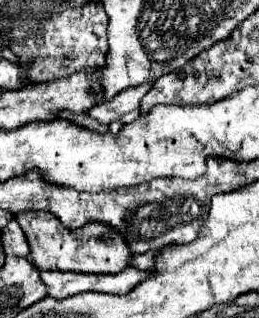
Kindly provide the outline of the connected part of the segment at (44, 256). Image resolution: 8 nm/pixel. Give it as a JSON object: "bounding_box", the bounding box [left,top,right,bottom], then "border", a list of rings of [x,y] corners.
{"bounding_box":[16,211,132,274],"border":[[[43,211],[20,212],[16,214],[16,222],[28,238],[30,260],[40,270],[116,274],[132,264],[132,252],[128,242],[122,236],[116,236],[116,232],[102,222],[88,222],[78,230],[70,230],[53,214]]]}

